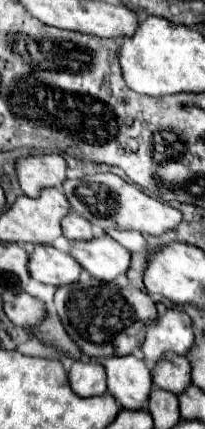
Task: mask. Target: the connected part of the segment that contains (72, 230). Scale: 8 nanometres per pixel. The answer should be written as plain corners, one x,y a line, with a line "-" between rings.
69,213
63,217
61,229
63,229
63,235
71,241
87,241
93,235
91,223
85,221
81,215
75,215
75,213

